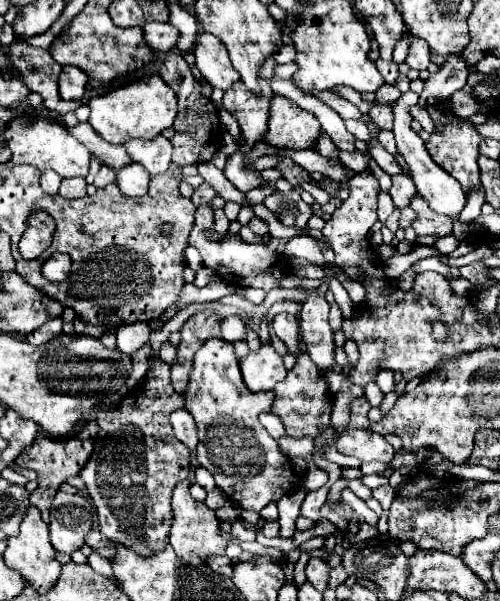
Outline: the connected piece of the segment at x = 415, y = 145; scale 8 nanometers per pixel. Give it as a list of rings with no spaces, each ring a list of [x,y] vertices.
[[[408,90],[406,94],[400,96],[400,100],[396,102],[394,106],[394,138],[396,138],[396,146],[398,146],[398,152],[404,156],[408,168],[410,168],[410,178],[414,180],[420,196],[428,202],[428,206],[438,212],[438,214],[458,214],[462,212],[464,204],[466,204],[466,194],[460,186],[460,182],[456,182],[456,178],[452,178],[446,170],[440,170],[440,166],[436,166],[436,162],[432,162],[432,158],[428,158],[428,152],[426,152],[426,146],[424,146],[424,140],[410,128],[410,122],[412,122],[412,116],[408,114],[408,106],[414,106],[418,102],[418,94]]]

